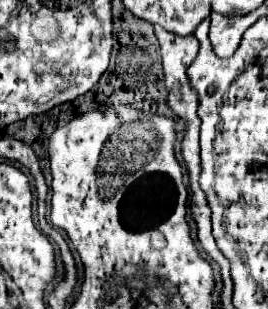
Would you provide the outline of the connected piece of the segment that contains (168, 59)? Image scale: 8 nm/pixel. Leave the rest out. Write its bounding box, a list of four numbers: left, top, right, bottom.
[155,30,199,100]

